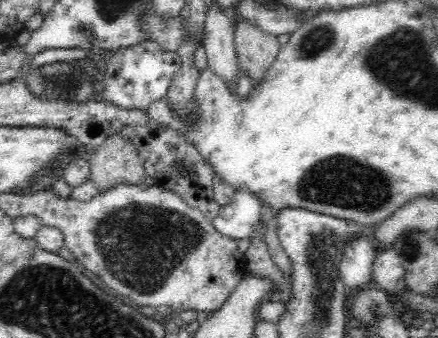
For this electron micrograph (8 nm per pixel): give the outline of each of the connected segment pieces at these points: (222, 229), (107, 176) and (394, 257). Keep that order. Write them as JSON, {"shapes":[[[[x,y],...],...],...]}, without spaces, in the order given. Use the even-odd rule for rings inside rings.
{"shapes":[[[[248,188],[236,189],[232,200],[211,220],[213,226],[222,236],[230,236],[236,241],[250,240],[260,224],[260,203]]],[[[118,135],[108,138],[96,148],[87,150],[89,179],[99,190],[114,184],[143,184],[145,169],[138,151],[130,140]]],[[[393,248],[377,253],[373,262],[372,281],[388,294],[406,291],[403,260]]]]}

